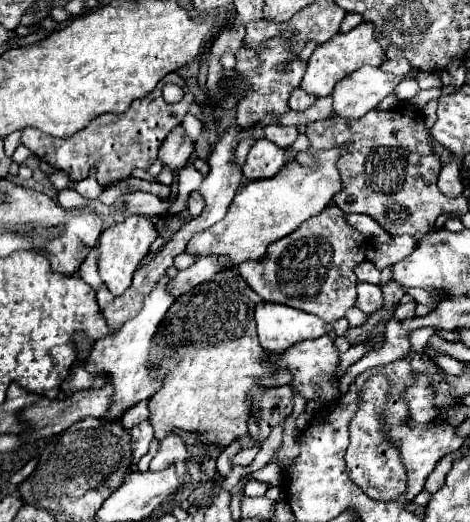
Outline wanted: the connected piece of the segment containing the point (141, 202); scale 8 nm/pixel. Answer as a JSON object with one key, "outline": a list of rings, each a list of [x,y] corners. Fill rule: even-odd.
{"outline":[[[144,191],[124,195],[124,199],[126,199],[126,215],[148,215],[148,217],[166,215],[174,203],[172,199],[162,199],[156,197],[154,193]]]}

